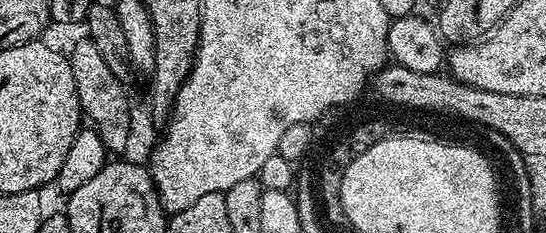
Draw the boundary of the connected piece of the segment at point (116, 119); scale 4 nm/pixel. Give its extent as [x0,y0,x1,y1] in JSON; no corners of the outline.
[69,37,131,152]

